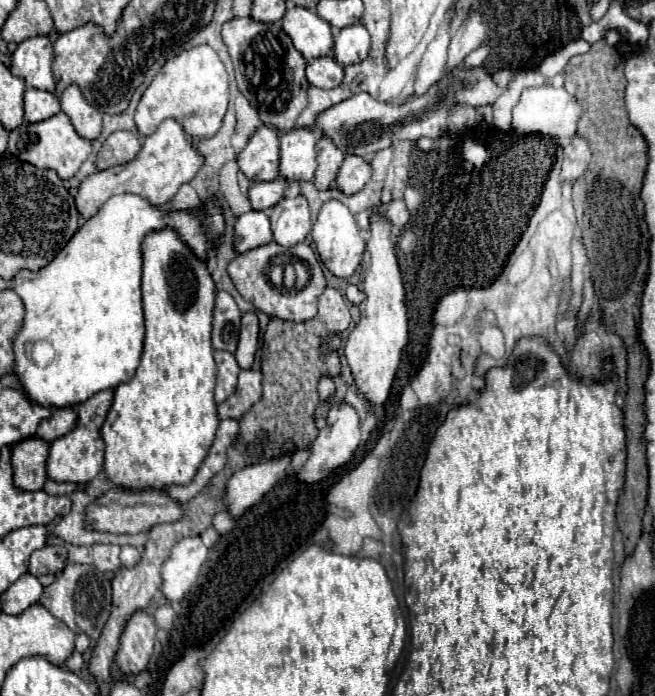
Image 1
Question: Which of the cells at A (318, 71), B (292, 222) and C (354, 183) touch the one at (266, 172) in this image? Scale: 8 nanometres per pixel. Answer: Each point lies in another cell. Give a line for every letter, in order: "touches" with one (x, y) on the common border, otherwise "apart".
A: apart
B: apart
C: apart

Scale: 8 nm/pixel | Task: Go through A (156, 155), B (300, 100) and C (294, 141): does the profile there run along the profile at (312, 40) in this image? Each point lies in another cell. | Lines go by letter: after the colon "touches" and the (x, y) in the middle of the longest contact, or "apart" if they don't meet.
A: apart
B: touches (292, 42)
C: apart

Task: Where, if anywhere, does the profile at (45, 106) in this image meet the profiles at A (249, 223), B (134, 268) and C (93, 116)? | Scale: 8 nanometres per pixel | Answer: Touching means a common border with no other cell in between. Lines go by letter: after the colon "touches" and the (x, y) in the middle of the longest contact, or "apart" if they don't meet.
A: apart
B: apart
C: touches (60, 102)

